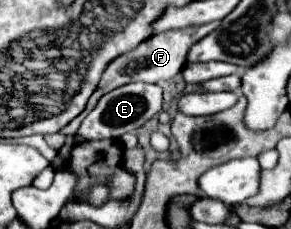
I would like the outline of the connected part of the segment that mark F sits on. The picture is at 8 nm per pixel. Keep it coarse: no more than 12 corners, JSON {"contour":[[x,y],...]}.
{"contour":[[221,25],[159,33],[109,63],[85,111],[75,135],[99,99],[127,83],[175,77],[193,43]]}

